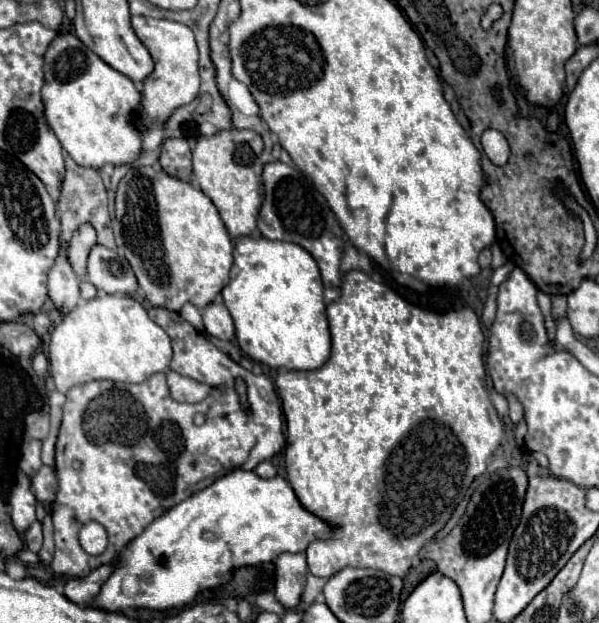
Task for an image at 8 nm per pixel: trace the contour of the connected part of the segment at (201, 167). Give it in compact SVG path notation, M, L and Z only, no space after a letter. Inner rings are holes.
M227 129L211 137L199 137L193 149L193 181L215 203L229 235L233 237L251 235L257 227L257 207L261 207L263 201L261 151L263 139L249 129Z

